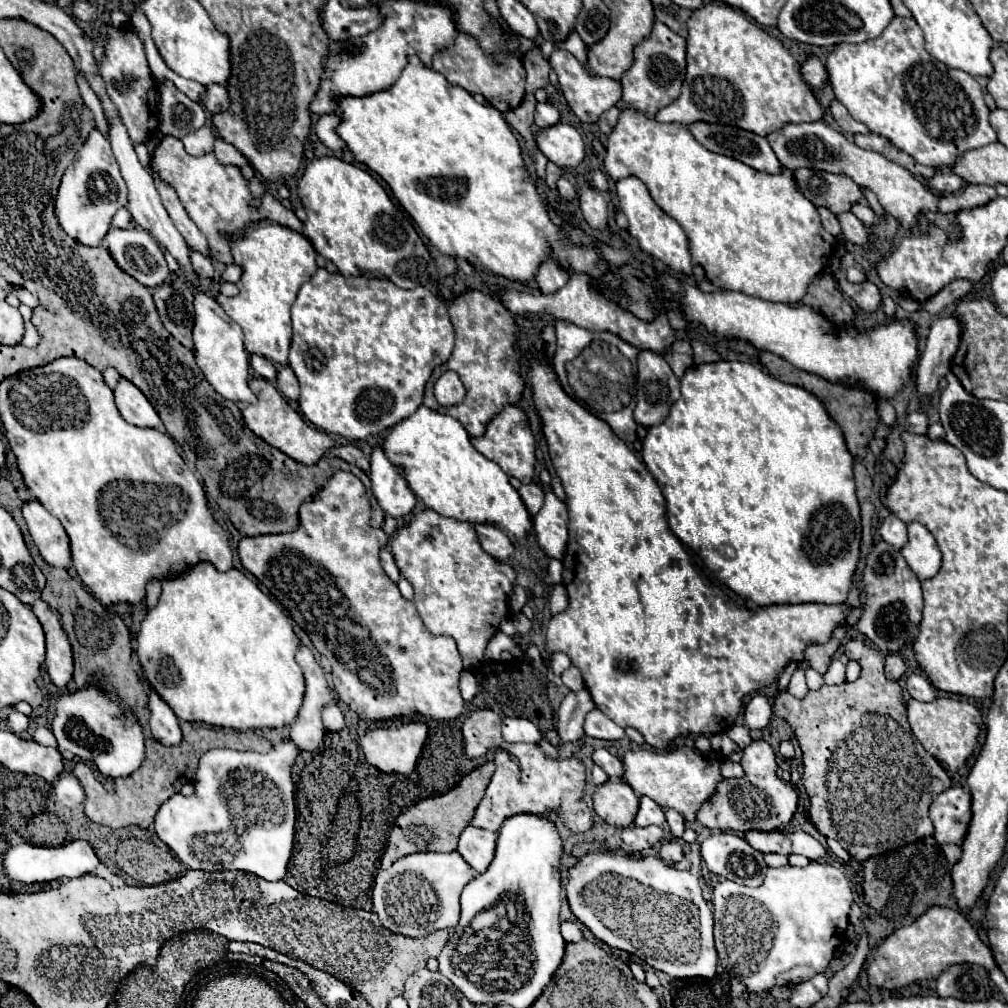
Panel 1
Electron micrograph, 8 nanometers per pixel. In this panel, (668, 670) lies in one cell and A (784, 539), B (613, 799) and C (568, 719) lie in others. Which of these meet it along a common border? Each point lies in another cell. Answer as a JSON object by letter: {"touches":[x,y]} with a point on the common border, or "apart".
{"A":{"touches":[665,503]},"B":"apart","C":{"touches":[591,696]}}

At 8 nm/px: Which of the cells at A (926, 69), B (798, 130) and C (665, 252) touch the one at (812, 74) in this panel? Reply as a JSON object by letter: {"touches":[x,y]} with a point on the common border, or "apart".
{"A":{"touches":[827,71]},"B":"apart","C":"apart"}

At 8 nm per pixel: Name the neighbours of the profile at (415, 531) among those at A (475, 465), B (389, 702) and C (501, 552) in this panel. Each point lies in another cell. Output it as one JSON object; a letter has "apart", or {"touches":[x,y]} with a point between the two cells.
{"A":{"touches":[449,516]},"B":{"touches":[438,635]},"C":{"touches":[483,548]}}

